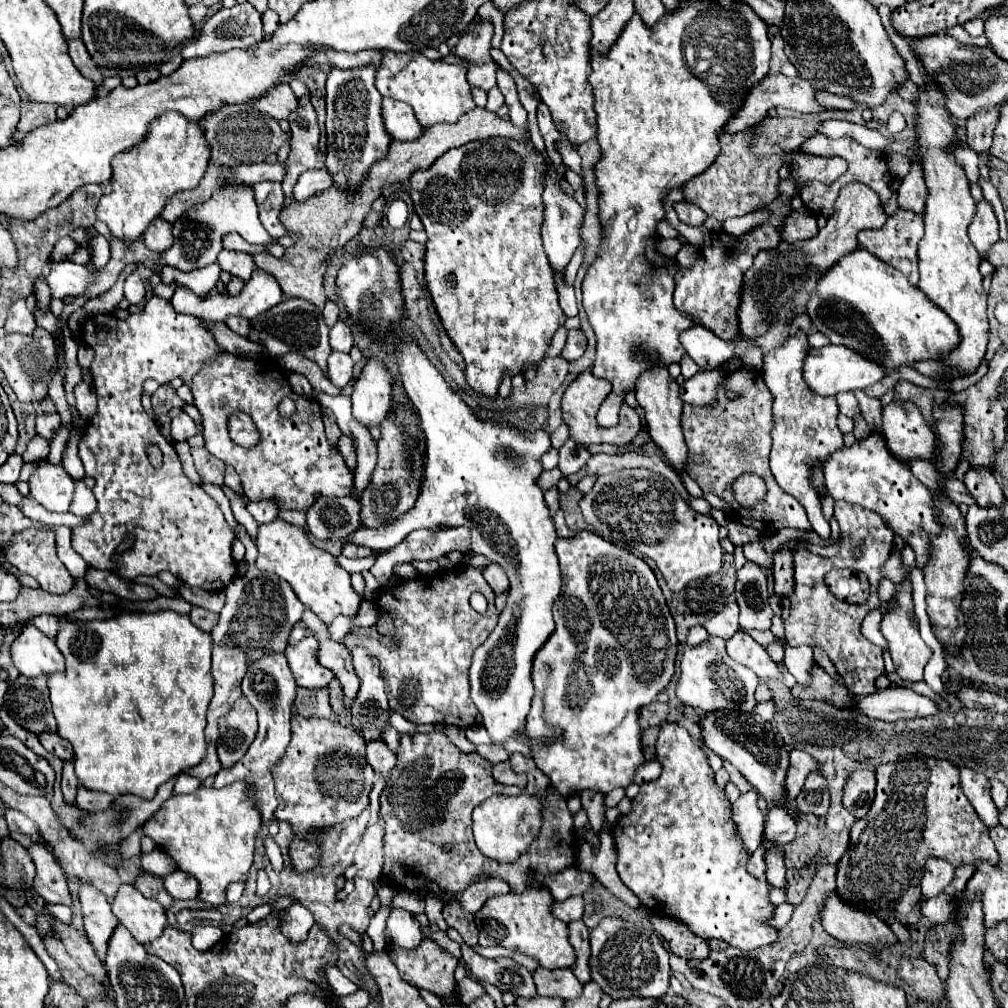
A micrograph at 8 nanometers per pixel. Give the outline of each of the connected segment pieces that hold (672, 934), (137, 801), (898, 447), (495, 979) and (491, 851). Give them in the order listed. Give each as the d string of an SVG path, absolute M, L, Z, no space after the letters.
M653 915L649 917L649 921L653 925L653 931L667 941L671 953L675 953L683 959L705 959L709 955L707 941L695 937L679 921L665 919L665 917L653 917Z
M169 779L165 785L161 785L161 787L157 789L157 795L155 795L151 801L145 801L145 799L141 799L141 797L137 797L137 795L121 795L121 797L117 797L117 799L113 801L113 809L107 809L107 813L105 813L105 811L103 811L103 813L87 813L87 811L83 811L83 809L79 809L79 807L67 805L67 803L63 801L63 795L61 795L61 789L59 789L59 787L55 787L55 793L53 793L51 803L53 803L53 809L55 809L57 815L59 815L61 825L67 827L69 831L73 831L79 839L83 839L83 843L85 843L85 847L87 847L89 851L99 853L101 847L113 845L113 843L121 843L123 839L127 839L139 825L143 825L153 813L157 813L157 809L171 797L171 793L173 793L173 783L175 783L175 779Z
M889 403L883 407L883 437L893 457L905 465L915 459L929 463L939 459L935 435L913 403Z
M463 945L463 961L467 969L485 983L495 985L503 993L511 993L515 997L535 997L535 985L531 971L527 971L523 965L515 963L509 957L497 957L497 959L485 959L477 955L471 947Z
M493 795L473 809L473 835L477 849L485 857L501 863L513 863L527 853L543 825L543 799L539 795Z

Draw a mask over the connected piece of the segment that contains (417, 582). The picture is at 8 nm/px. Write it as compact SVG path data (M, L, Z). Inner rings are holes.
M461 565L441 575L421 575L417 579L403 579L399 585L385 587L377 595L379 597L375 599L375 603L379 607L379 613L389 613L389 615L379 617L377 629L381 635L391 637L397 647L387 647L379 639L359 639L359 637L345 637L343 643L347 649L363 647L369 651L369 655L373 655L379 661L381 677L385 679L385 683L389 683L387 697L393 711L403 715L407 721L419 723L419 725L453 725L455 723L461 729L479 725L481 715L469 697L467 671L471 665L473 651L489 637L499 617L499 611L495 607L495 593L493 589L489 589L487 581L483 579L481 569L469 569ZM475 591L487 597L489 607L485 613L477 613L469 605L469 597Z

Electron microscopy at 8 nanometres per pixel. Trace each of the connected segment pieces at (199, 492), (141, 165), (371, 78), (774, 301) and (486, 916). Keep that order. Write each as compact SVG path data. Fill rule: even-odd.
M151 295L141 313L129 315L127 319L117 319L115 315L89 317L81 329L81 335L83 341L95 351L91 377L99 405L97 415L93 415L85 427L83 439L79 443L79 457L85 465L85 475L95 479L93 493L97 499L97 511L89 515L89 521L85 525L73 529L73 549L83 555L89 567L113 569L111 555L125 541L127 535L133 535L135 541L131 549L125 549L125 553L119 557L117 571L121 577L135 579L139 575L157 575L159 571L171 571L175 577L191 587L199 587L205 591L225 589L227 583L235 577L235 561L231 557L231 541L235 539L235 535L231 533L215 499L185 477L171 441L167 441L159 433L157 423L141 407L141 391L147 379L155 379L163 385L179 377L183 379L183 383L189 385L193 375L199 373L201 365L217 359L221 351L217 341L197 317L177 313L167 299L157 295ZM153 445L163 451L161 467L153 467L149 461L147 449Z
M167 111L157 117L141 147L119 153L113 159L111 193L103 195L95 211L97 219L109 227L117 241L137 241L147 225L161 215L169 197L195 189L207 169L209 145L197 123L189 123L181 113Z
M333 69L327 79L327 155L325 167L333 173L333 187L359 187L365 169L389 151L389 135L381 119L381 93L375 89L375 69Z
M849 183L841 189L835 213L827 219L827 225L819 231L817 237L787 243L779 241L777 247L759 251L755 255L755 263L745 271L743 277L743 293L739 301L739 329L747 337L763 335L771 329L777 319L777 311L805 285L805 281L815 271L819 277L829 271L841 257L853 253L857 249L857 233L863 229L877 229L885 223L885 211L877 199L877 193L863 183Z
M527 889L527 893L507 893L485 901L475 913L479 929L479 945L501 945L533 957L545 969L571 969L575 965L575 951L567 941L567 925L551 915L553 895L547 889Z

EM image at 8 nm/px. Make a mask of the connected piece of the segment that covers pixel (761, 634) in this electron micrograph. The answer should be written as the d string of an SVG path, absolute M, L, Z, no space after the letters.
M749 631L749 635L761 645L761 647L767 647L767 645L771 645L771 643L777 643L777 645L785 645L785 641L783 639L779 639L779 637L775 637L771 631Z

